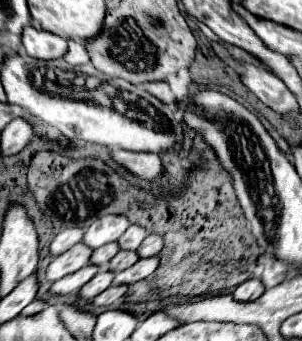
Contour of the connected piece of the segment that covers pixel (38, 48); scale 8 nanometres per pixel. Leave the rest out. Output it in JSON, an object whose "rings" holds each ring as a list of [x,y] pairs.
{"rings":[[[29,26],[23,30],[23,48],[33,58],[53,60],[53,58],[61,58],[67,52],[67,42],[61,36],[53,36],[53,32],[45,32]]]}

